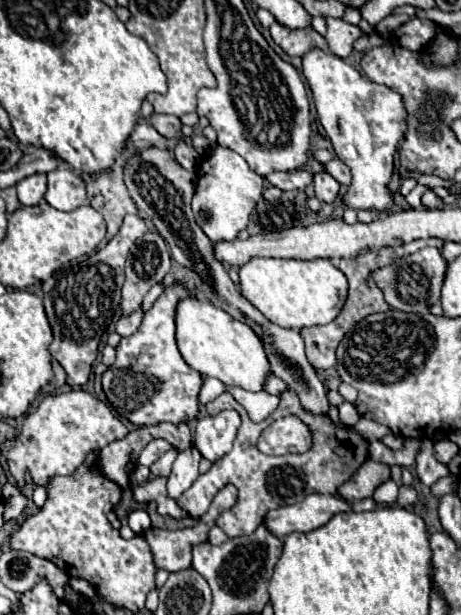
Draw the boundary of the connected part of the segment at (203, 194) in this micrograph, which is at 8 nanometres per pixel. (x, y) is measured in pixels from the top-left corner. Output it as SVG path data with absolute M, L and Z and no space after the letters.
M216 145L216 149L198 165L196 191L192 199L194 219L210 237L210 241L232 241L242 229L246 229L250 213L262 197L262 189L264 179L258 173L250 171L246 161L238 153L230 151L228 147Z

